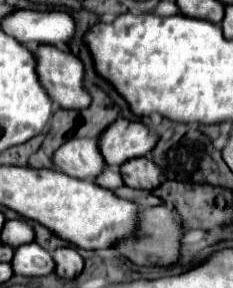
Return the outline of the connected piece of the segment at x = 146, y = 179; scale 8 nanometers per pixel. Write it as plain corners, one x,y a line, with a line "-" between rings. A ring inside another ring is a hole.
132,158
126,164
120,166
120,174
124,180
124,186
130,188
142,188
142,190
154,190
160,186
160,170
156,164
152,164
150,158

